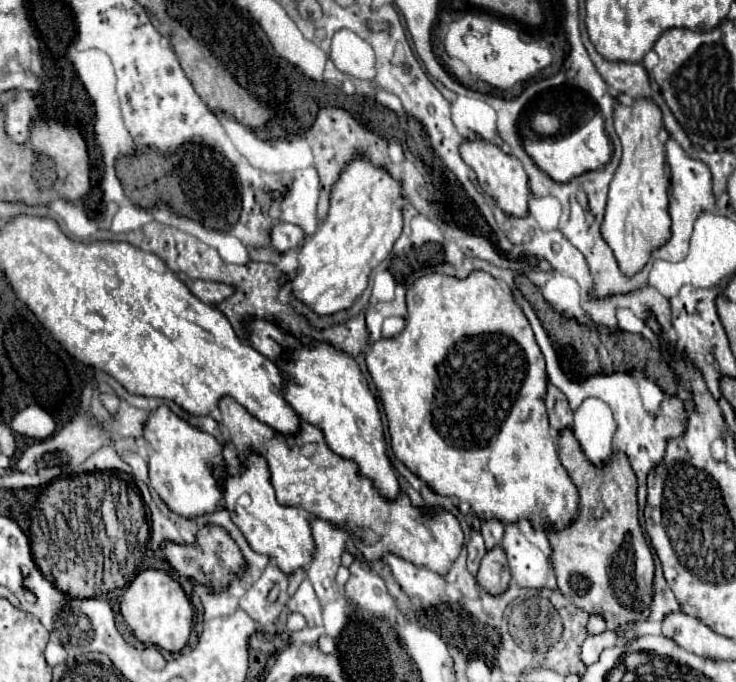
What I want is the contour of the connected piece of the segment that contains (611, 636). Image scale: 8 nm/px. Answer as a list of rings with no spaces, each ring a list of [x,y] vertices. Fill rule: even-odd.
[[[607,628],[603,634],[597,634],[597,636],[589,636],[581,648],[581,660],[585,666],[591,666],[599,660],[599,654],[609,648],[609,646],[615,646],[619,642],[617,634],[613,628]]]

